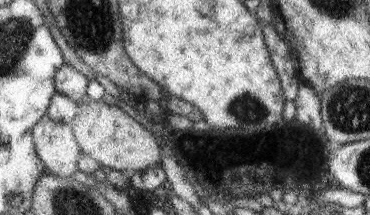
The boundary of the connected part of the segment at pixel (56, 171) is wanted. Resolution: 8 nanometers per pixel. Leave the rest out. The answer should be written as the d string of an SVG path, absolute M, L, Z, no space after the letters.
M45 115L33 127L33 144L37 157L39 157L43 164L51 170L51 175L73 177L75 172L79 169L77 160L81 155L82 149L76 142L75 135L71 123L63 123L55 121L51 117Z

